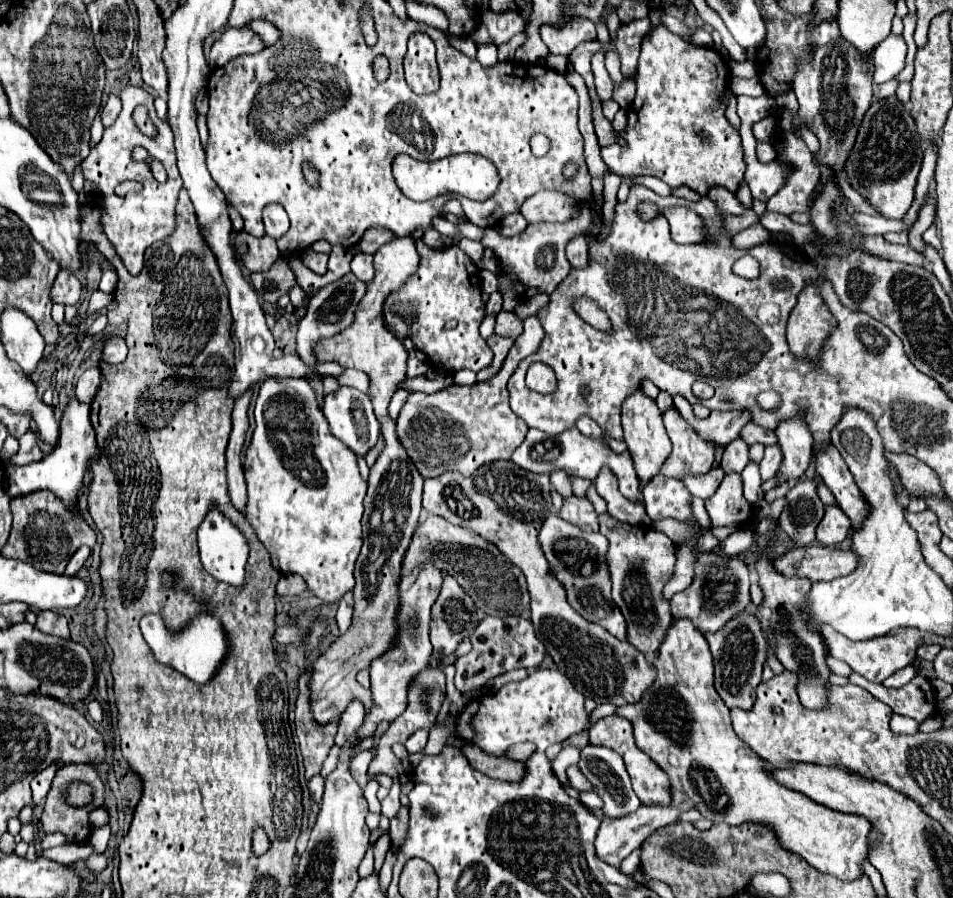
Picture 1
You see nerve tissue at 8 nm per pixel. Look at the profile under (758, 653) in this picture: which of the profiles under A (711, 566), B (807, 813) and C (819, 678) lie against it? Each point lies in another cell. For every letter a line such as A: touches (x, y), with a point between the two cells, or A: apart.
A: touches (726, 621)
B: touches (714, 673)
C: touches (758, 620)

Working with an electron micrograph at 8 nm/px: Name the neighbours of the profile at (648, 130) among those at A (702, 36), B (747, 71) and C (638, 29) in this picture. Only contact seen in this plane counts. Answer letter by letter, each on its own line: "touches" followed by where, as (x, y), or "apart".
A: touches (700, 45)
B: touches (728, 68)
C: touches (640, 50)

